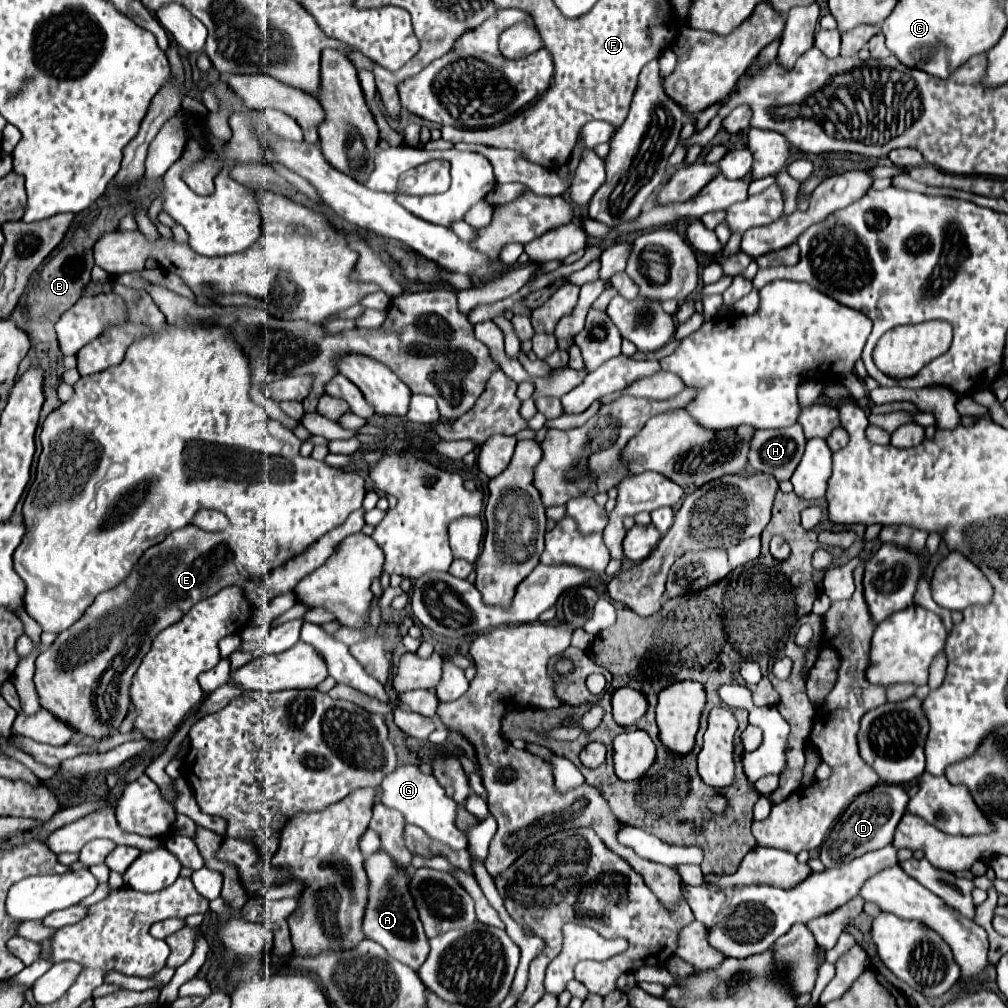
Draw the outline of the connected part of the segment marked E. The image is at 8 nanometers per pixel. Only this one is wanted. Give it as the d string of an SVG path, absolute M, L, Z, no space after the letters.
M189 525L169 533L165 541L149 547L141 555L131 575L117 589L97 595L97 599L85 611L85 615L75 625L59 633L55 643L37 657L33 683L41 707L57 715L61 721L69 723L81 735L101 739L117 731L131 705L129 699L131 679L137 667L141 665L141 659L149 653L153 639L165 627L177 623L201 599L211 597L223 587L237 585L245 579L249 579L249 573L243 565L243 557L239 555L237 545L231 541L227 531L203 531L201 527Z

